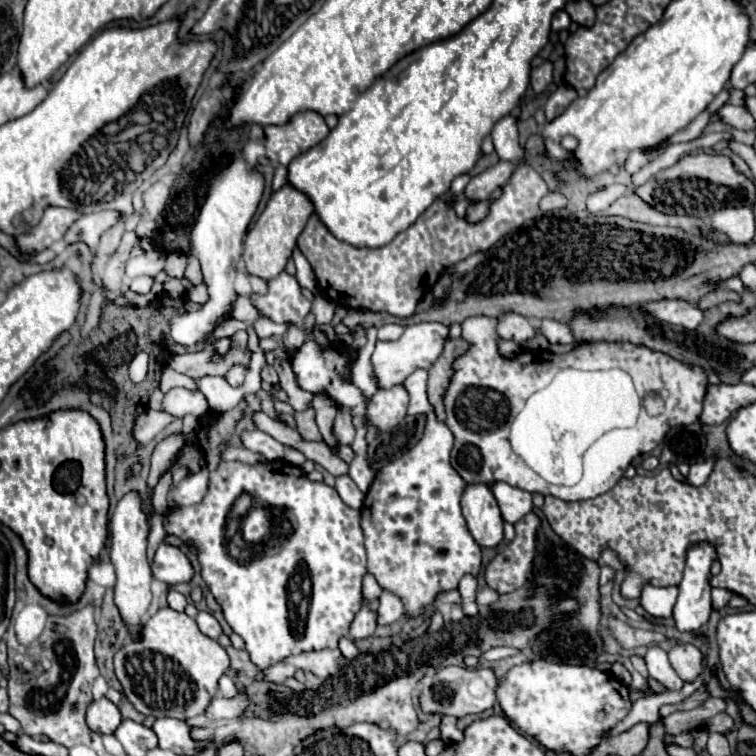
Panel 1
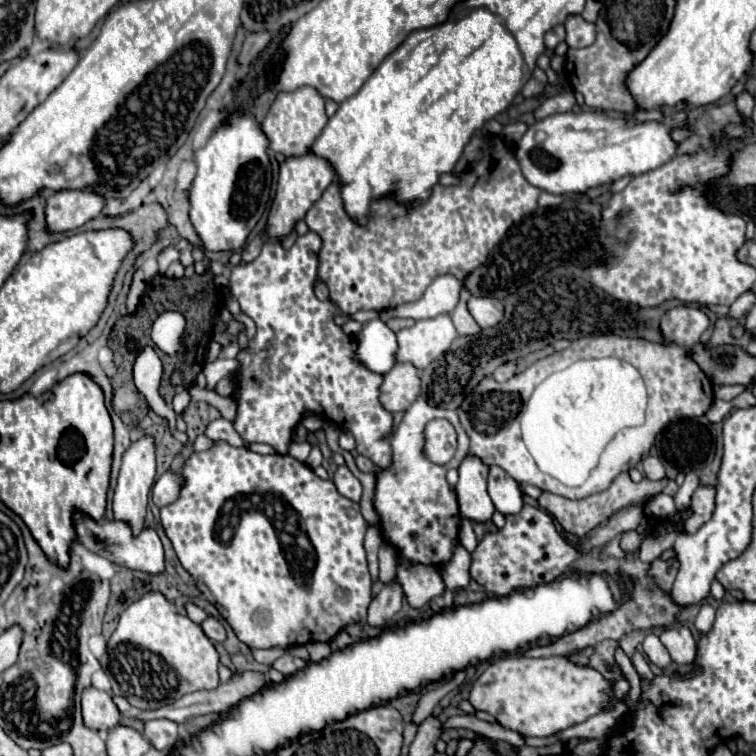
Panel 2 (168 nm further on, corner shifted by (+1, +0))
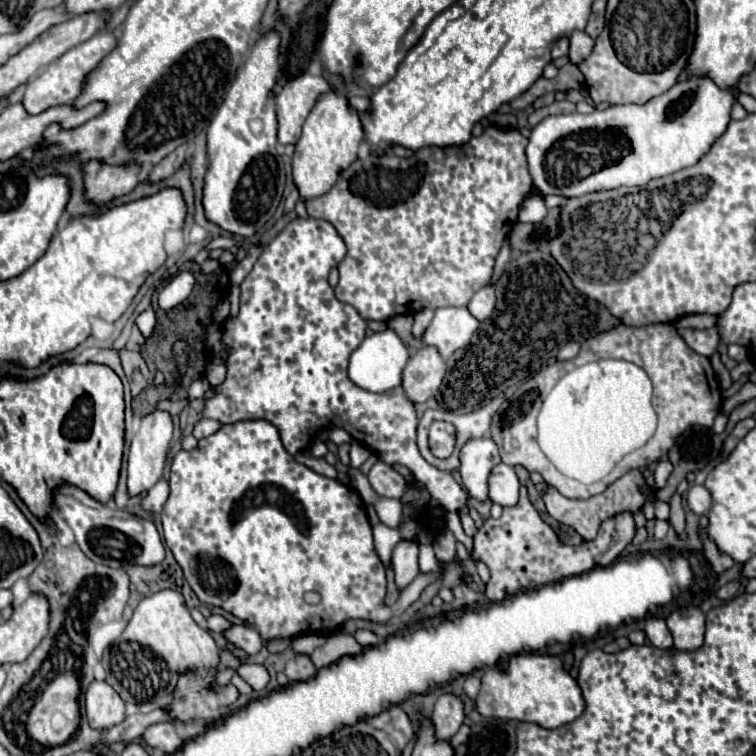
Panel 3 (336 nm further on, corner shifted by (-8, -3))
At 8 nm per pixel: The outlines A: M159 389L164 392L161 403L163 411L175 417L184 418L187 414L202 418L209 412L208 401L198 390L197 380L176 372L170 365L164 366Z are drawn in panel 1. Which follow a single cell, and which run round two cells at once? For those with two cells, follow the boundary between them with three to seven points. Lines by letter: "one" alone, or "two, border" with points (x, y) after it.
A: two, border (197, 390), (191, 390), (186, 387), (173, 387), (165, 394)

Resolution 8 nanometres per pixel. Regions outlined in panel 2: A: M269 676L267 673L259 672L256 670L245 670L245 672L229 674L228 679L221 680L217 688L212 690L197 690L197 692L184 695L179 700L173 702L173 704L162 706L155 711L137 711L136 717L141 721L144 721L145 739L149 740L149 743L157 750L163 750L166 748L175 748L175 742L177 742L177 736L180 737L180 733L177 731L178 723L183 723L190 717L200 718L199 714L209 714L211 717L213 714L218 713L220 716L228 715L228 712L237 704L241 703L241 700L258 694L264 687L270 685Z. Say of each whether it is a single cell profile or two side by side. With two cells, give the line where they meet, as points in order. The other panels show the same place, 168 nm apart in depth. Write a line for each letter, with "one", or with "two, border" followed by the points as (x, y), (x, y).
A: two, border (144, 721), (152, 717), (167, 717), (177, 723)

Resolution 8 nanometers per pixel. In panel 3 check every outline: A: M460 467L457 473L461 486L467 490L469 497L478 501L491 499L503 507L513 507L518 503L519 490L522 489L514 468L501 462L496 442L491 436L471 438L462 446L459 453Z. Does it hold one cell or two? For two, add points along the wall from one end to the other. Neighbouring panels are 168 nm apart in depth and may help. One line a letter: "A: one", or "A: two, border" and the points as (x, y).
A: two, border (501, 462), (489, 472), (487, 478), (487, 494), (489, 498)

